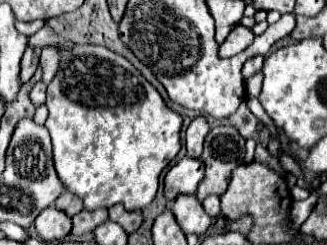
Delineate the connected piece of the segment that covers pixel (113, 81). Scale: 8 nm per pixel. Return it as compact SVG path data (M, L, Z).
M76 44L72 50L64 50L60 52L62 60L60 60L60 70L54 76L54 80L48 84L48 98L46 98L46 106L50 110L48 120L46 120L46 128L52 136L52 146L54 146L54 164L56 164L56 172L58 178L62 180L62 184L66 186L68 192L76 194L82 198L84 208L86 210L96 210L96 208L110 208L114 204L124 204L126 210L142 210L144 206L148 206L158 190L158 176L160 172L168 166L168 162L178 154L180 150L180 126L182 126L182 118L180 114L176 114L174 110L170 110L162 96L158 94L158 90L120 54L106 50L104 46L82 46Z

